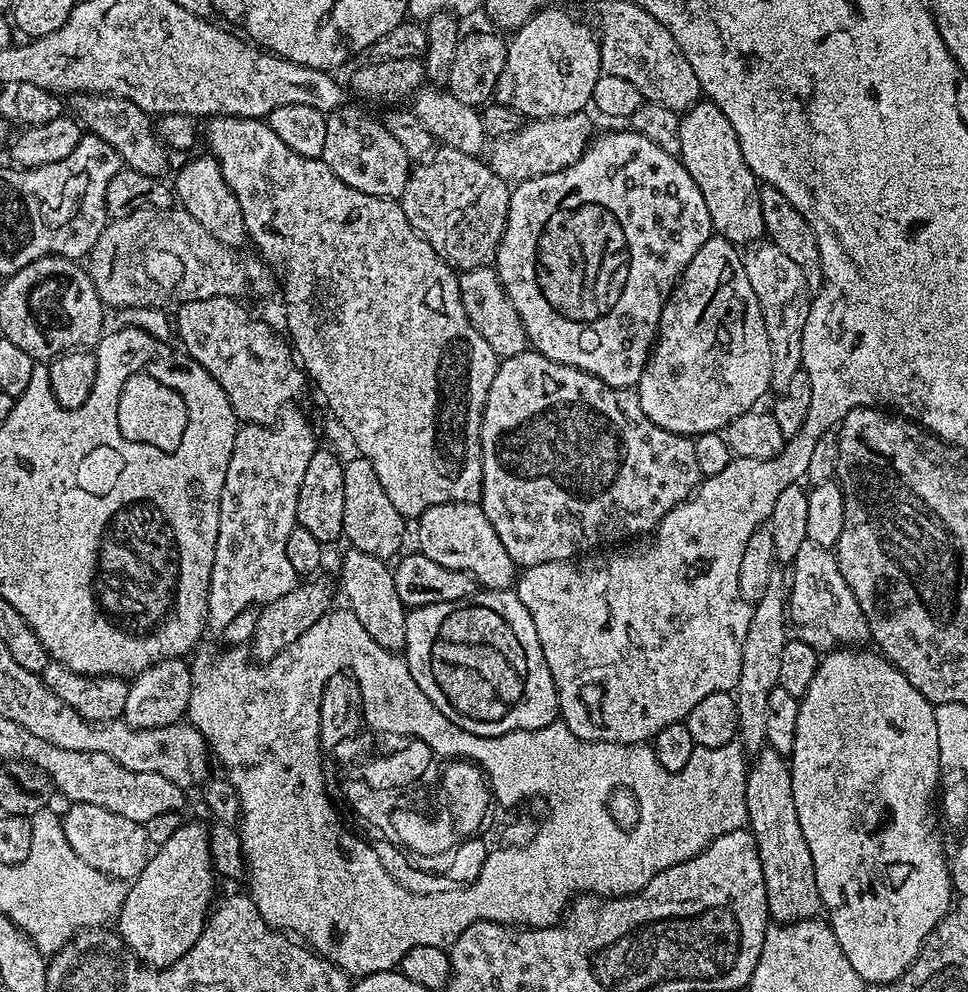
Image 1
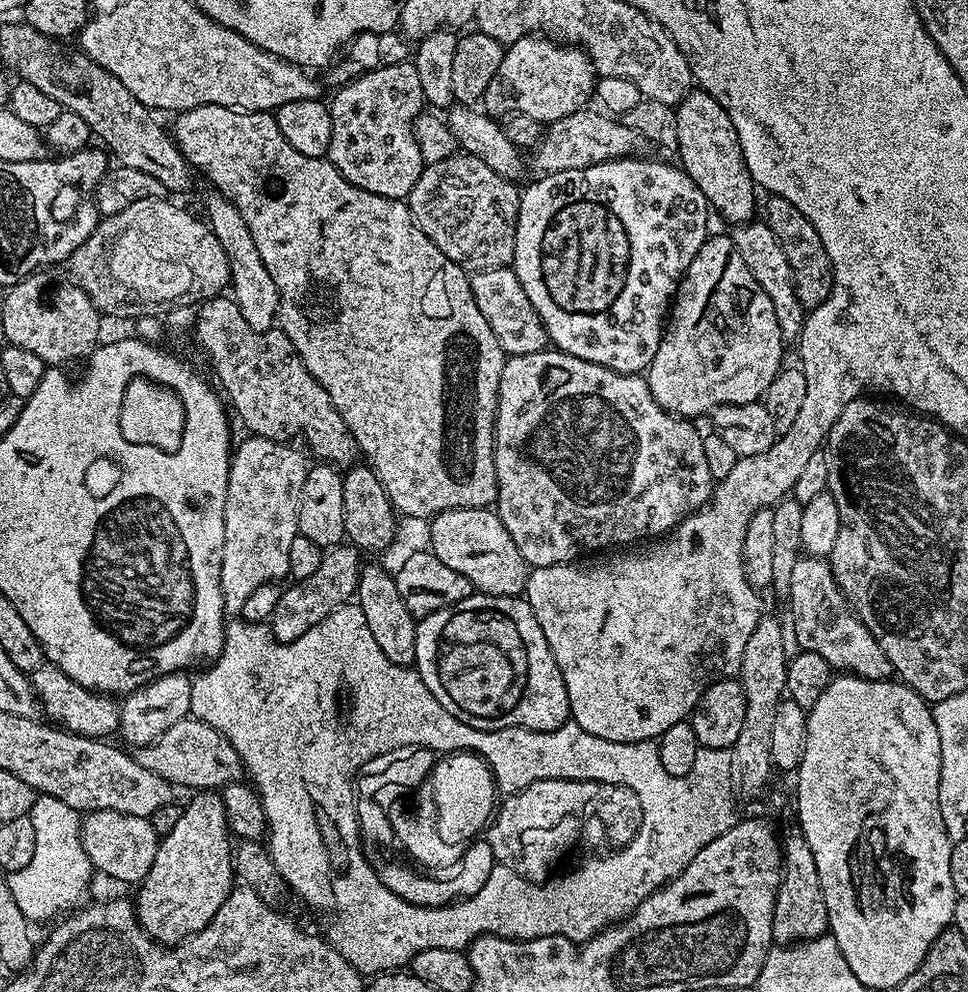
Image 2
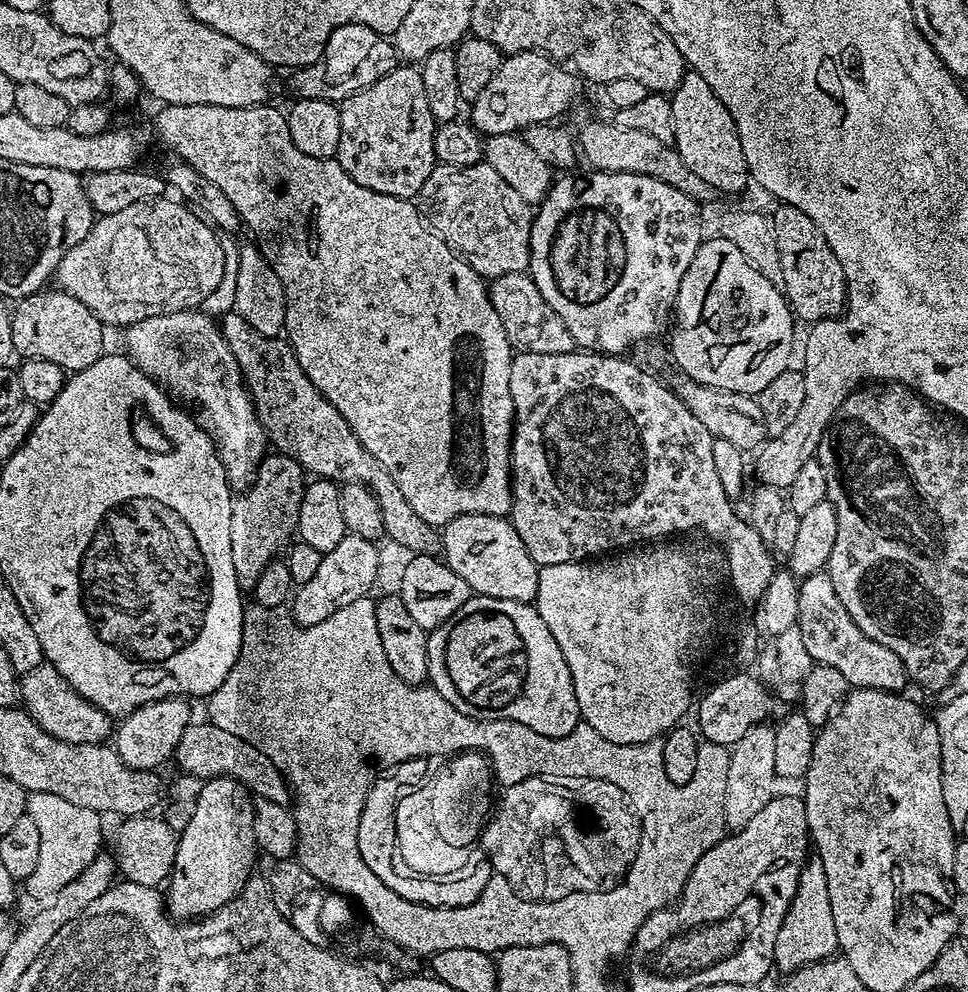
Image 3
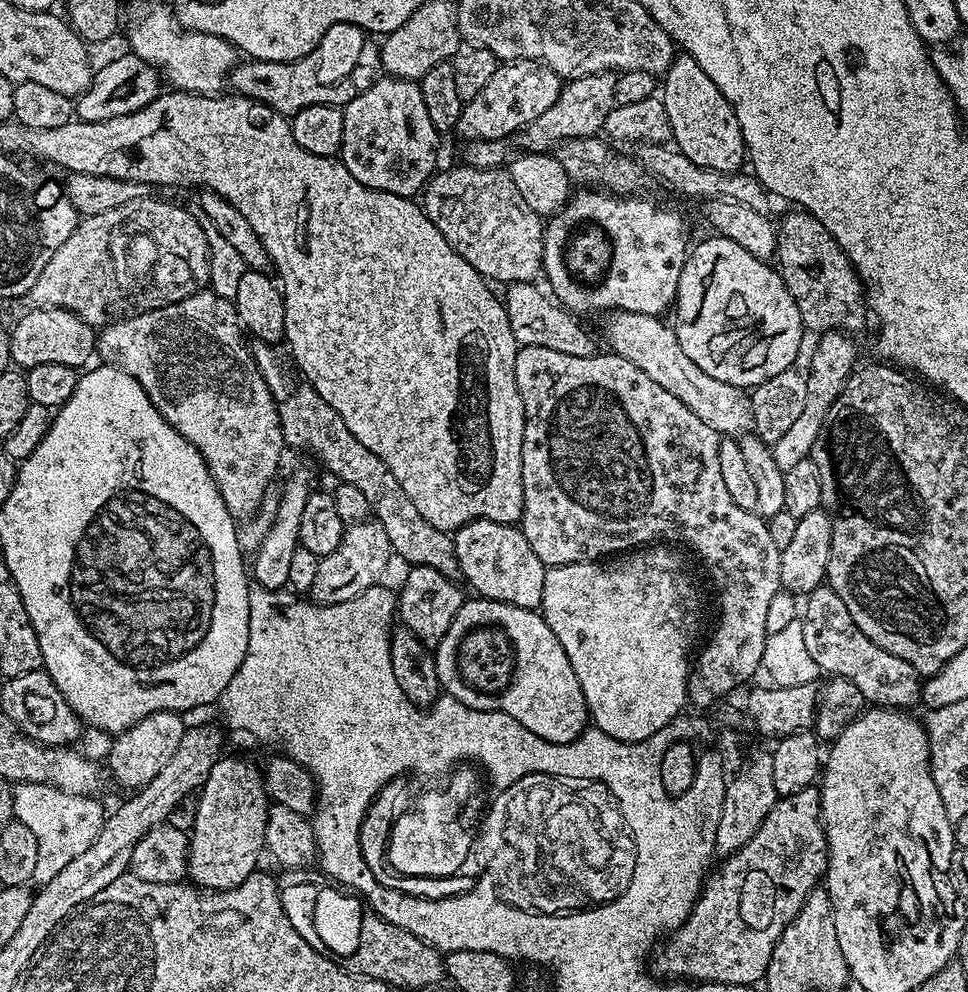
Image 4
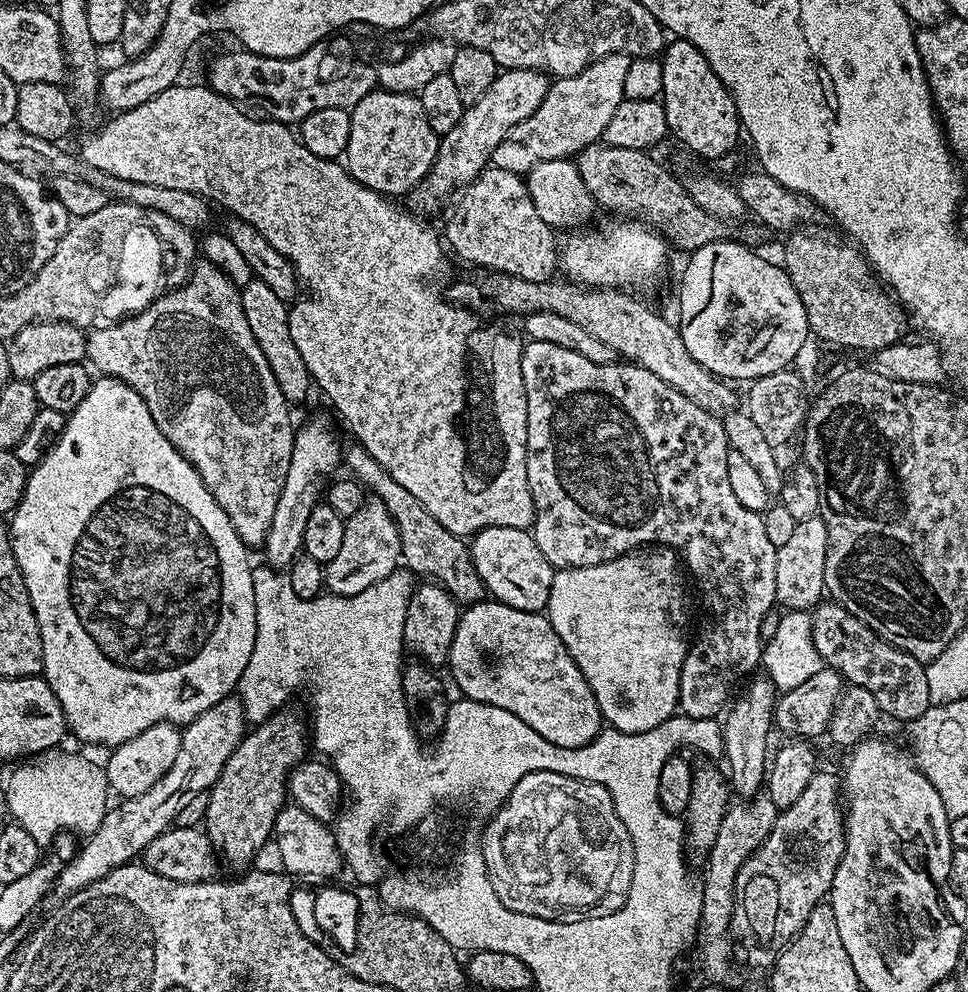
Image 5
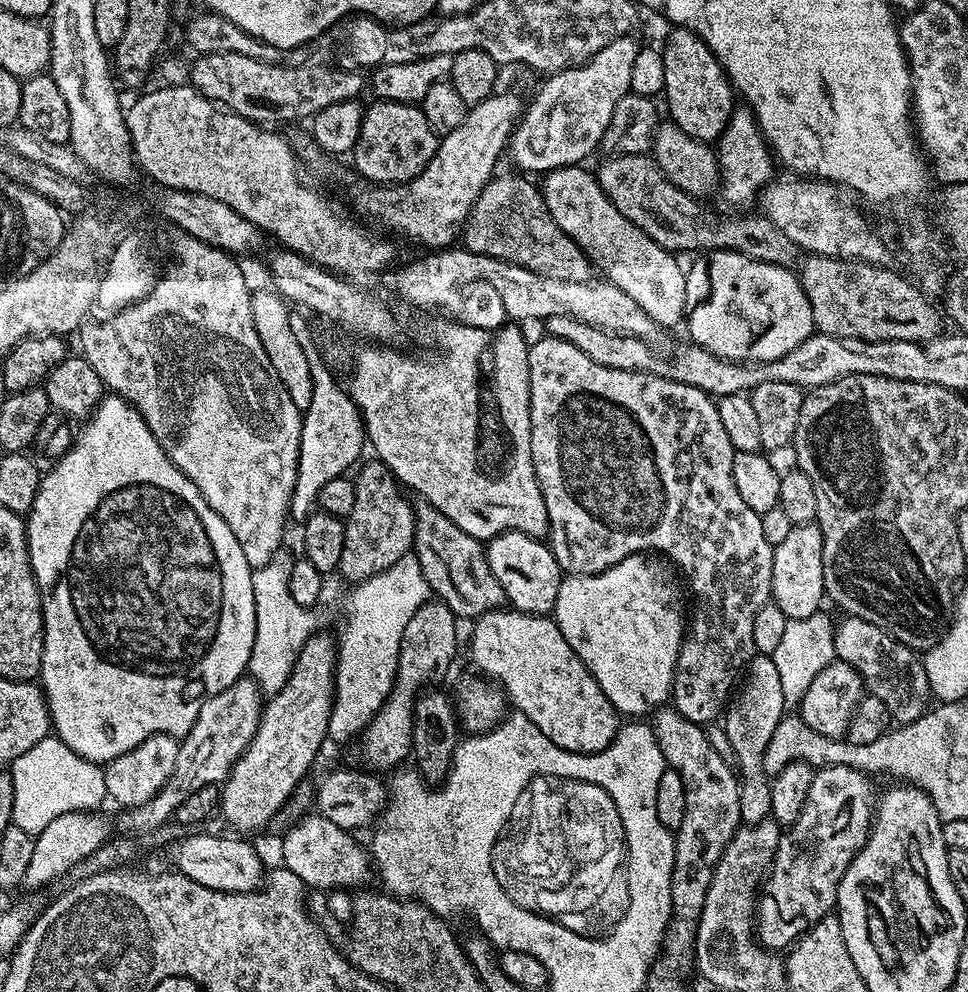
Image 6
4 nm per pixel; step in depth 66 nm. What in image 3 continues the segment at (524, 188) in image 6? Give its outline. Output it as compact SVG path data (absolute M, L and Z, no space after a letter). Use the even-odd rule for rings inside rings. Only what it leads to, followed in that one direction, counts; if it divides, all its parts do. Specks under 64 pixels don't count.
M481 162L465 168L453 168L437 163L436 169L422 186L418 207L428 227L437 232L480 276L495 278L502 274L528 272L533 209L489 164Z

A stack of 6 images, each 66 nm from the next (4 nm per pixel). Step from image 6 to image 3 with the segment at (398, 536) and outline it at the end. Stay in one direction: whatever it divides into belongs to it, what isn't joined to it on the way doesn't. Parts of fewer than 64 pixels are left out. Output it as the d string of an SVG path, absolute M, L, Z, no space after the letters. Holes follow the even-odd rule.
M349 534L342 538L342 542L338 542L338 546L334 546L334 550L323 553L314 578L295 589L291 601L291 615L295 623L301 627L317 624L330 618L334 610L369 595L368 587L375 582L376 575L380 572L380 552L376 547L373 541Z

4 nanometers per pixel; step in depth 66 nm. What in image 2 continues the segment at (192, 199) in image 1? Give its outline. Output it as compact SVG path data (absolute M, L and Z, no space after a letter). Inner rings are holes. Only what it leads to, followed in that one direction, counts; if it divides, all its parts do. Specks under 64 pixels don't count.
M217 192L210 193L206 200L206 220L209 231L215 234L227 255L229 281L232 287L233 299L242 313L242 318L249 323L250 328L259 332L269 332L277 321L280 308L280 292L274 283L270 272L262 262L262 256L258 253L258 246L250 235L250 228L241 212L229 202L223 195Z

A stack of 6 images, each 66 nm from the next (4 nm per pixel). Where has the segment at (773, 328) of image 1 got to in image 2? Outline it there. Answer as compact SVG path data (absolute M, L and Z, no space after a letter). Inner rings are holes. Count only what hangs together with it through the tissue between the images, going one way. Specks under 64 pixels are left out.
M749 222L735 225L731 231L730 238L742 254L742 262L746 262L750 274L754 274L754 282L758 282L758 286L766 290L770 302L774 302L774 314L778 314L778 326L782 330L785 341L795 341L804 325L806 309L794 290L790 262L786 262L786 254L782 254L782 246L778 238L774 238L774 230L770 230L770 226L763 222Z

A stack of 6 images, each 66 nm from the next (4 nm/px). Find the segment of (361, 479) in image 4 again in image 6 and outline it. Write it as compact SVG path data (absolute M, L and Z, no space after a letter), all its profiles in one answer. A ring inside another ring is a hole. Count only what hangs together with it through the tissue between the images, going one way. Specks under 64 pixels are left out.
M420 502L415 505L414 511L416 525L412 539L412 552L418 558L418 566L426 578L429 589L458 618L464 618L464 616L475 618L503 609L506 604L504 591L498 578L494 578L494 570L490 570L485 545L481 541L475 540L470 534L466 534L466 530L454 526L454 522L450 522L450 518L446 518L446 514L442 514L442 510L438 510L434 506Z

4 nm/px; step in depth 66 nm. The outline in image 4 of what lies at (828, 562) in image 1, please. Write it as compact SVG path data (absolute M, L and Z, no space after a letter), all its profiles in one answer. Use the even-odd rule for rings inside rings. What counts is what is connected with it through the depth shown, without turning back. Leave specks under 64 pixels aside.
M827 586L815 588L808 593L802 608L802 641L821 673L829 672L829 677L854 682L854 686L862 690L865 701L877 708L912 710L920 704L922 678L914 666L870 642L870 638L858 630L854 618L850 618L850 610L846 610L846 602L838 598L834 589Z

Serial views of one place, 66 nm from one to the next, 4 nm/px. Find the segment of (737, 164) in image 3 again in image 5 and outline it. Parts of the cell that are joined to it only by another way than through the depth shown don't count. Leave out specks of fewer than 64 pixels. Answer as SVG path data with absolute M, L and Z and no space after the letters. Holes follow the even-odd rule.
M672 38L667 41L666 47L660 60L662 66L662 90L660 96L666 110L666 122L668 131L674 137L677 136L690 151L704 160L720 160L736 144L736 139L741 139L742 129L740 127L740 115L736 113L734 98L728 93L728 88L710 70L710 62L702 58L702 50L690 42L679 38Z

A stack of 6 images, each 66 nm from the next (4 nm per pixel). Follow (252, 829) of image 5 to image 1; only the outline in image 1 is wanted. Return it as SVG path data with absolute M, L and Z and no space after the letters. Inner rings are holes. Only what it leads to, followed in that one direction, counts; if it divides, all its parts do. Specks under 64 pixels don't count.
M181 823L178 831L149 855L145 868L124 893L118 935L125 949L145 965L169 968L191 950L204 932L206 917L213 907L212 891L218 881L208 833L209 829L200 824Z

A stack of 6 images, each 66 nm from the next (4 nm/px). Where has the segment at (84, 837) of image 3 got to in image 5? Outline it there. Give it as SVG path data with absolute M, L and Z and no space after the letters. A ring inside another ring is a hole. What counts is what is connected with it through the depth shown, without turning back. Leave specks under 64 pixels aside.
M60 751L39 753L31 762L16 766L21 768L9 774L8 785L2 788L11 819L22 822L26 834L42 846L51 845L65 830L76 834L90 834L98 830L110 807L110 789L103 767L76 752Z

